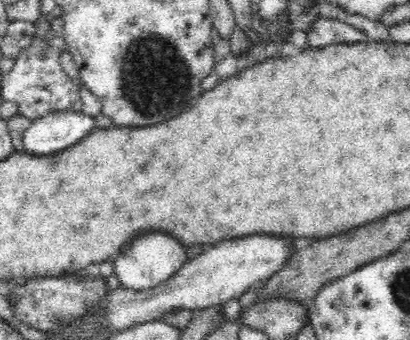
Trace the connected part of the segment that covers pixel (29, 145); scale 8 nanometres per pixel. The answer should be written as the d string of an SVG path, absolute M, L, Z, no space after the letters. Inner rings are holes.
M64 110L43 115L24 131L23 149L35 156L62 151L84 139L95 123L94 117L82 111Z

